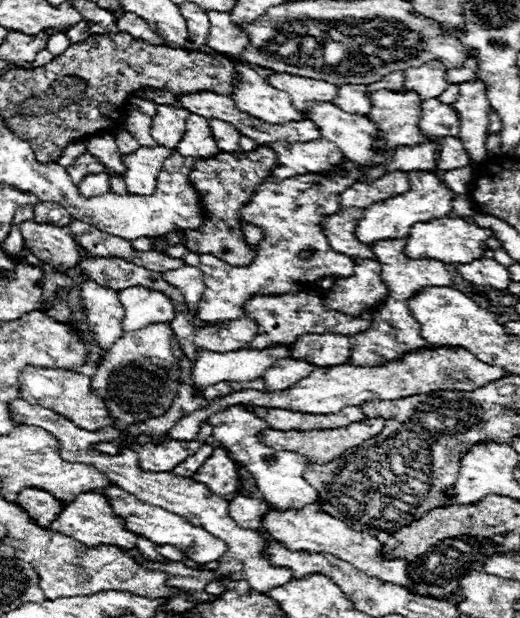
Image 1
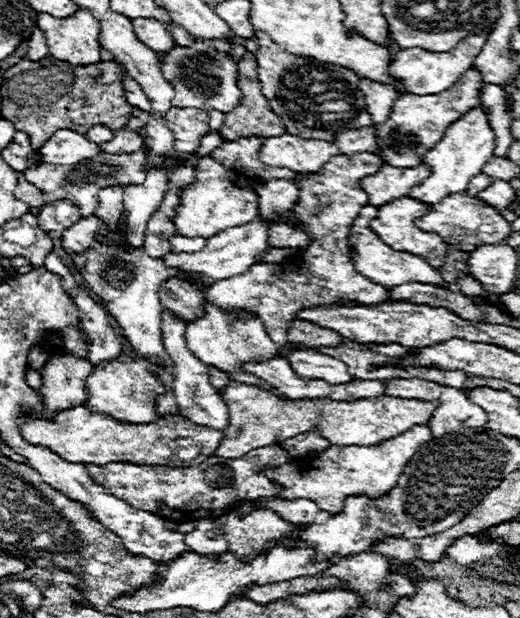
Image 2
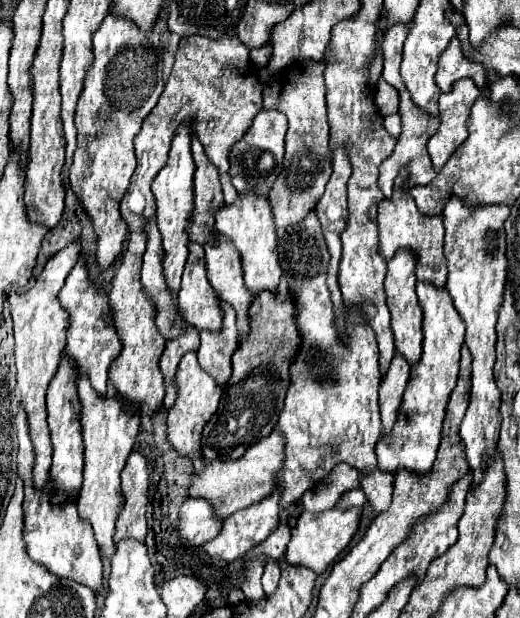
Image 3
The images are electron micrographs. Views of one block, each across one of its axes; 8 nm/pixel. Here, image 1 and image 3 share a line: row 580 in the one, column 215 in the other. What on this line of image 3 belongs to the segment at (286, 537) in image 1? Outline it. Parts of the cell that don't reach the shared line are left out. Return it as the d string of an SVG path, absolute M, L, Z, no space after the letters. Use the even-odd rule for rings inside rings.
M188 352L182 358L178 374L176 374L176 386L178 386L178 398L166 416L166 426L168 426L166 438L168 438L170 446L174 450L178 450L182 456L190 458L192 462L202 462L204 460L202 458L202 446L198 446L198 442L202 438L202 430L204 430L206 422L212 418L212 414L218 408L222 386L218 386L214 382L214 378L200 368L194 352Z

